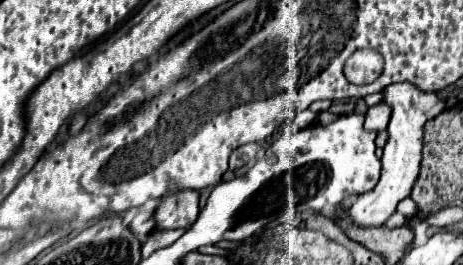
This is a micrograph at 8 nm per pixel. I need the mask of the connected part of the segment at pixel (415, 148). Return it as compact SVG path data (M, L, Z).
M389 84L387 88L383 88L381 94L383 94L383 102L391 106L391 122L387 126L389 140L383 148L383 158L381 158L383 170L377 186L371 192L361 194L359 200L351 206L349 220L359 228L383 226L389 220L389 216L395 212L397 204L411 194L413 182L419 174L423 124L445 110L445 104L443 100L437 98L437 94L419 92L419 88L415 88L413 84Z

